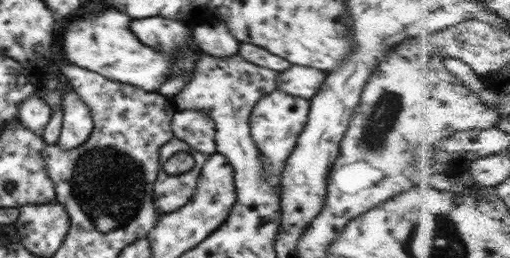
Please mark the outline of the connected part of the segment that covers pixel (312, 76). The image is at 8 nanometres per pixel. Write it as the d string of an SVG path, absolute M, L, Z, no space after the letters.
M291 64L287 70L279 72L276 82L276 90L309 100L318 91L318 89L321 88L325 77L326 72L323 72L322 70L309 68L298 64Z

